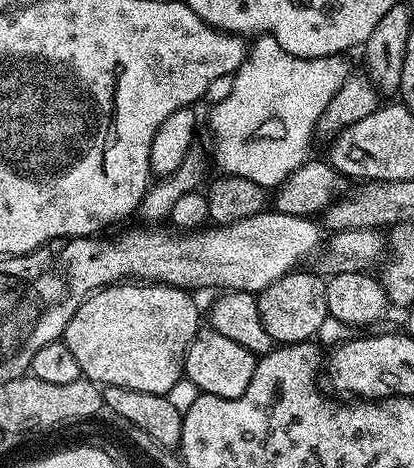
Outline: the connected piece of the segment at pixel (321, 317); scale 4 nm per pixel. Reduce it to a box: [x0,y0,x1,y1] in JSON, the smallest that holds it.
[257,272,328,345]

